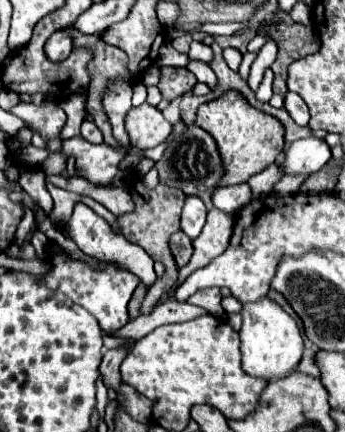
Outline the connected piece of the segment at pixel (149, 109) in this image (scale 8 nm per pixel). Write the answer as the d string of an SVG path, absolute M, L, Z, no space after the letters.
M143 102L137 108L131 108L125 118L125 128L131 136L131 146L137 148L155 148L171 134L169 120L161 114L159 108Z

